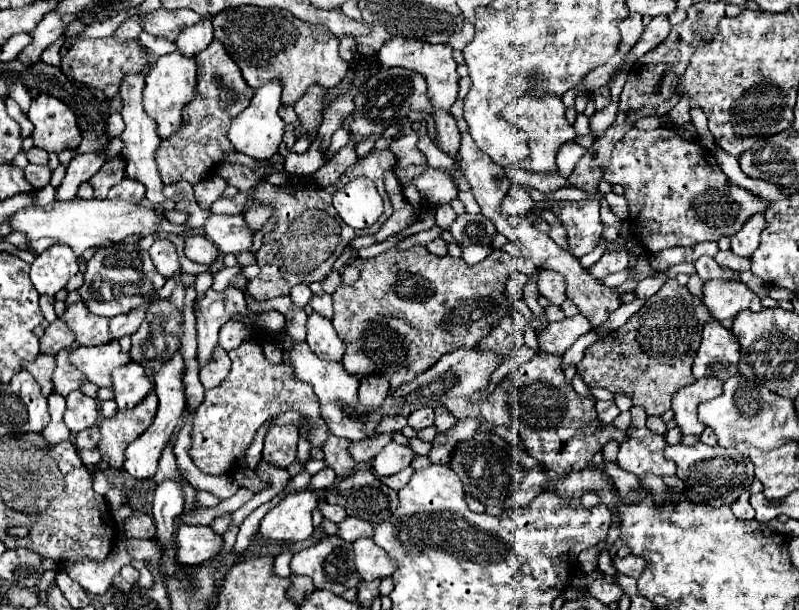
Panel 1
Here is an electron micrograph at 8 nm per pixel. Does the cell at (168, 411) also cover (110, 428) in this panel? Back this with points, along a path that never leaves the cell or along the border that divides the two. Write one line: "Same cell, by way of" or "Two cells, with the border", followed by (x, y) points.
Two cells, with the border (122, 470), (125, 449), (137, 437), (145, 433), (157, 414), (158, 397), (154, 392)

